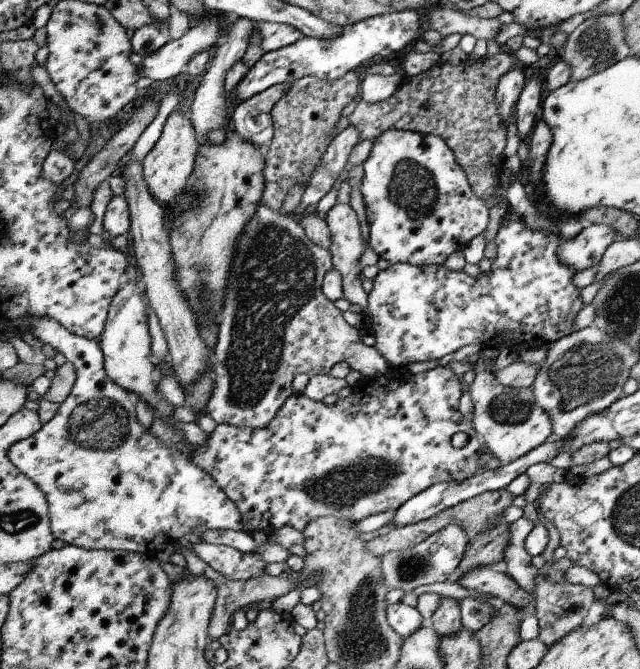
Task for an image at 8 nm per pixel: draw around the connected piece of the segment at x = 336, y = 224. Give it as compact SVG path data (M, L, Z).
M336 203L332 209L325 216L328 228L331 232L331 245L329 248L332 255L333 268L336 269L343 278L343 298L346 298L351 305L360 306L363 314L368 315L368 293L364 291L362 282L358 277L361 274L360 258L366 250L367 241L362 237L360 231L360 222L356 217L356 212L352 209L350 204L338 204Z

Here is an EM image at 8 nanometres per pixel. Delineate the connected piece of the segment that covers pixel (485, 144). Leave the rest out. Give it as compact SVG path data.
M499 52L493 56L486 55L479 59L467 58L458 65L438 62L428 70L418 72L416 75L407 75L402 84L386 100L369 103L360 100L349 120L361 134L361 140L373 141L388 129L404 129L422 134L438 135L453 150L455 159L466 173L468 182L474 194L487 204L487 207L509 209L505 192L498 194L500 185L500 172L502 171L502 156L507 143L507 130L497 111L495 92L501 77L520 63L512 53Z

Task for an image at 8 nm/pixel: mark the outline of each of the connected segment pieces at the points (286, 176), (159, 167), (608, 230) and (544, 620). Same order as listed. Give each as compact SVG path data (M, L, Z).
M355 70L336 80L322 80L310 75L292 82L270 111L274 132L265 150L262 204L280 212L287 192L296 185L308 184L323 154L339 132L337 124L342 110L358 96L360 82Z
M179 110L170 113L159 139L143 159L143 176L157 201L172 202L174 198L179 198L190 182L198 147L197 134L188 115Z
M600 223L588 225L576 236L564 239L559 244L558 260L576 273L595 267L617 238L618 234L611 226Z
M544 563L539 568L535 578L535 617L539 622L538 638L547 646L552 646L561 638L564 638L573 628L580 625L582 618L588 614L590 606L594 604L595 597L592 587L581 584L573 585L568 581L552 582L545 577L545 573L551 569L551 563Z

